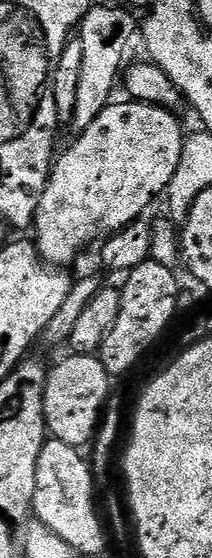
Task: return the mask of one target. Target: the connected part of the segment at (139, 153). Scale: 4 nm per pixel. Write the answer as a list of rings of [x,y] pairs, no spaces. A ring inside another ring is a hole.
[[[126,103],[108,104],[105,110],[101,110],[101,114],[97,114],[97,118],[93,118],[93,122],[84,132],[78,133],[71,149],[54,161],[33,225],[33,232],[39,235],[39,254],[46,264],[68,266],[98,236],[107,238],[122,228],[128,228],[144,215],[143,211],[158,196],[160,199],[166,193],[177,170],[177,162],[181,162],[185,131],[179,125],[176,113],[170,108],[160,108],[157,104]]]

